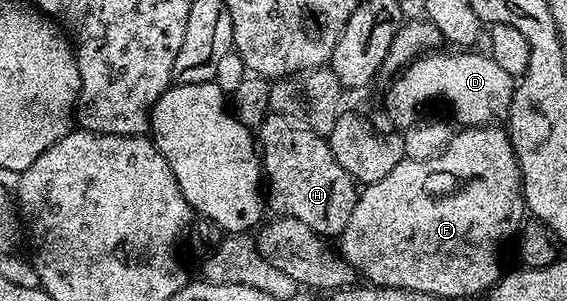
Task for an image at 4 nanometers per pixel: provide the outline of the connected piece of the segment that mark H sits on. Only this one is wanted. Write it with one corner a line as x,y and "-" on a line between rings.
272,112
256,127
256,142
260,147
260,165
268,183
269,209
271,206
275,215
308,224
308,228
317,234
341,235
348,220
352,220
352,208
356,208
360,190
354,177
344,172
340,160
332,156
329,141
288,115

